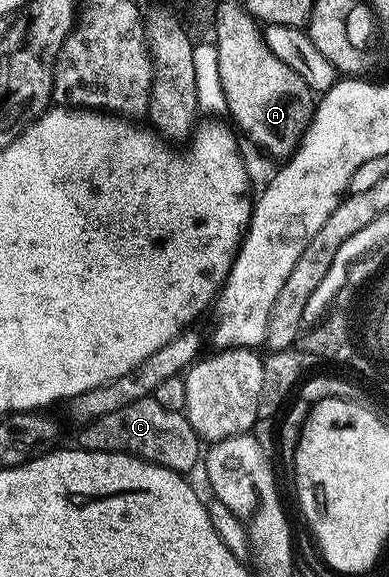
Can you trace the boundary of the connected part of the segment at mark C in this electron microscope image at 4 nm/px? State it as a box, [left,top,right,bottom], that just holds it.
[77,396,204,476]

